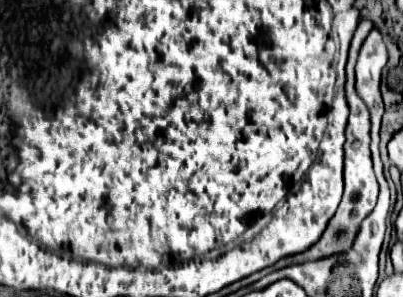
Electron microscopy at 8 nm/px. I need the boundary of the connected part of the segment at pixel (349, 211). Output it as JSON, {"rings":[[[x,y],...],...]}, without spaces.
{"rings":[[[361,20],[355,34],[353,34],[353,40],[351,40],[351,52],[349,52],[349,62],[347,62],[347,82],[345,82],[345,94],[347,94],[347,102],[349,102],[349,108],[351,108],[351,114],[349,114],[349,122],[347,122],[347,142],[345,142],[345,192],[343,192],[343,200],[335,212],[335,216],[329,220],[327,224],[327,230],[323,232],[323,236],[319,238],[317,244],[313,244],[309,250],[301,252],[301,254],[293,254],[293,256],[287,256],[283,260],[279,260],[277,264],[273,264],[271,268],[263,268],[261,272],[257,272],[257,278],[263,278],[267,274],[271,274],[273,270],[277,268],[283,268],[283,266],[289,266],[289,264],[301,264],[301,262],[309,262],[309,260],[319,260],[319,258],[327,258],[331,254],[341,254],[341,252],[347,252],[351,250],[351,246],[355,244],[355,238],[359,234],[359,226],[363,222],[363,218],[367,214],[371,214],[371,210],[375,208],[377,204],[377,180],[375,180],[375,174],[373,174],[373,164],[371,164],[371,152],[369,152],[369,110],[367,106],[361,102],[361,98],[357,96],[355,92],[355,78],[353,78],[353,66],[355,66],[355,60],[357,60],[357,50],[361,48],[363,40],[367,38],[367,34],[371,32],[373,24],[367,22],[367,20]]]}

